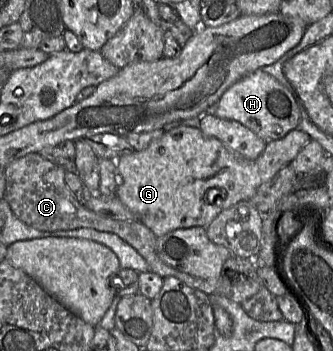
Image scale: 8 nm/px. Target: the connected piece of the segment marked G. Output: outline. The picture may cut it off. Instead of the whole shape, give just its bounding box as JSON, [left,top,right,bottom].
[116,126,310,238]

